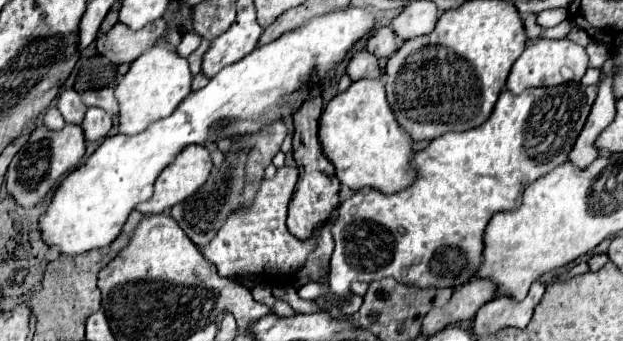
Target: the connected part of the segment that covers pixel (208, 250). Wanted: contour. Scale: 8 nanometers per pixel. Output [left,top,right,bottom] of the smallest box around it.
[201,167,319,279]

